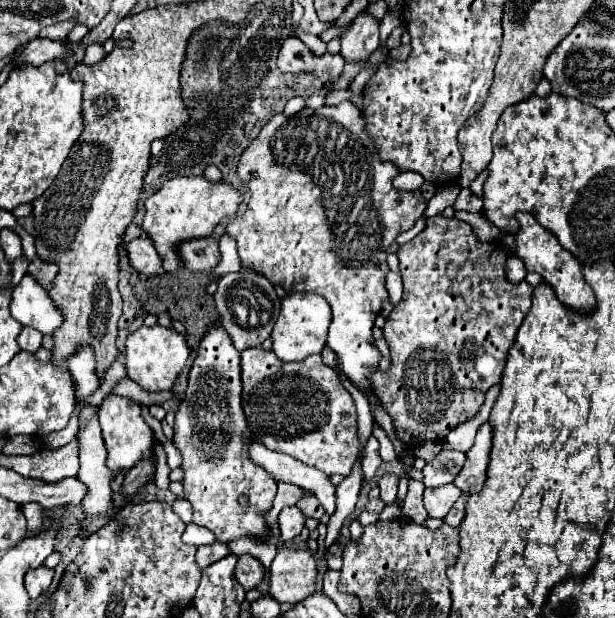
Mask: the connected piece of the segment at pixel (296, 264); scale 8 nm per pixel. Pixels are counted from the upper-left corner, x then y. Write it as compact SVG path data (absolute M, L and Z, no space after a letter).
M343 101L343 103L335 105L335 107L327 107L325 105L321 109L303 109L303 111L299 111L293 117L285 117L283 113L275 115L261 129L261 133L257 135L257 139L253 139L253 143L243 151L243 155L239 159L237 175L239 175L241 183L251 191L251 199L247 203L247 211L241 217L237 217L231 225L225 227L225 233L237 241L239 257L241 257L243 267L249 267L249 269L257 271L259 275L265 275L273 285L281 285L287 293L297 293L297 291L301 291L301 293L317 293L317 295L321 295L321 297L327 299L327 303L333 309L333 321L331 321L331 329L329 329L329 335L327 335L327 347L337 355L339 369L343 369L343 373L353 381L353 385L363 395L369 397L371 411L373 411L373 407L381 405L381 401L375 395L375 389L373 389L373 385L369 381L369 375L377 371L379 359L381 359L381 353L379 353L379 349L373 343L371 329L373 329L375 317L381 313L385 297L389 299L389 293L385 291L385 277L389 273L389 267L387 267L387 261L385 261L387 259L387 249L397 239L397 235L403 233L405 227L407 229L413 227L413 223L423 215L423 211L427 207L427 201L423 199L421 191L397 191L393 187L393 179L399 175L399 169L395 169L395 165L391 165L391 163L381 163L379 155L377 155L377 165L375 165L375 155L377 155L375 147L371 145L371 139L367 137L367 131L363 129L361 111L351 101Z

